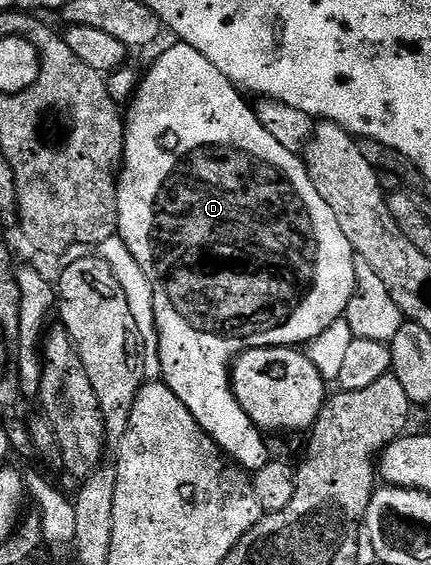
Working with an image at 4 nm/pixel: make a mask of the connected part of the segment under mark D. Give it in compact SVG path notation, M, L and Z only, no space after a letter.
M174 43L171 49L164 50L155 59L154 66L146 73L146 78L141 78L124 117L126 150L118 175L117 236L122 237L151 287L155 327L158 331L158 357L162 368L161 380L173 391L176 399L180 399L180 403L188 407L198 426L218 444L218 448L229 460L247 471L253 471L269 460L270 449L266 446L263 431L245 414L244 407L234 395L231 362L239 353L247 353L250 349L302 347L311 343L345 314L357 287L357 277L354 266L356 254L352 243L348 243L343 229L340 228L336 211L332 211L332 207L328 207L328 203L320 199L320 191L312 187L305 160L299 154L288 151L274 136L264 131L257 112L245 99L247 100L238 86L232 84L216 67L212 67L212 63L208 63L208 59L204 59L204 55L196 51L196 47Z

